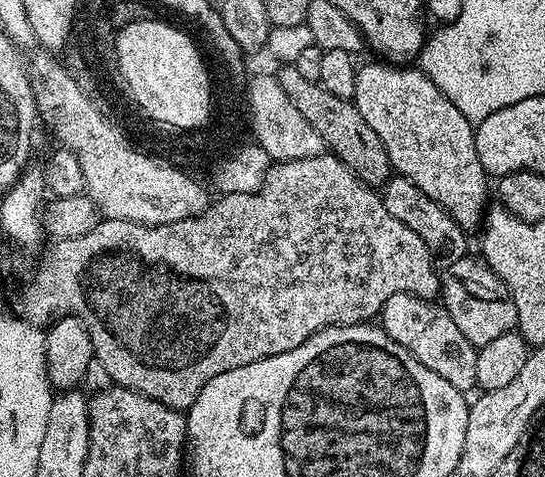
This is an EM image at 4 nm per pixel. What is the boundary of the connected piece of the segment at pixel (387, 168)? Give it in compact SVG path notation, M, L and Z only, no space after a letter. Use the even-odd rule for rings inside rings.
M286 64L282 71L276 74L280 88L284 90L284 96L296 104L296 112L312 124L312 128L322 138L323 147L335 158L340 159L360 181L371 188L385 186L387 180L392 177L392 167L388 160L388 152L384 144L380 144L380 136L372 132L368 120L360 116L360 112L349 98L332 96L321 84L304 80L300 72L296 72L293 64Z

